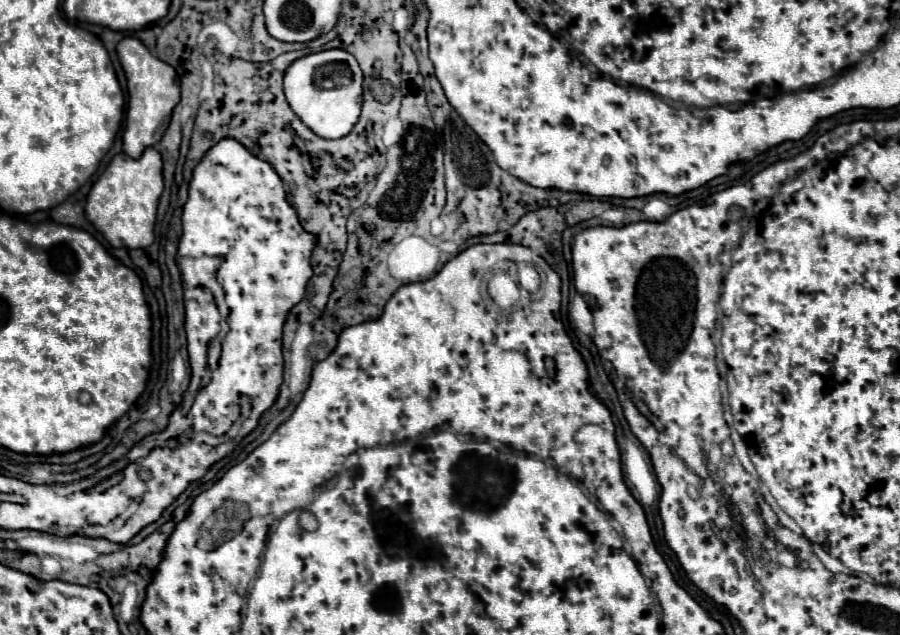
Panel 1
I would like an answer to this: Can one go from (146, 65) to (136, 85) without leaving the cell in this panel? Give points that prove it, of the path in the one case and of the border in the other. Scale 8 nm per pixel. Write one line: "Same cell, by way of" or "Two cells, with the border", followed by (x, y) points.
Same cell, by way of (145, 76)

